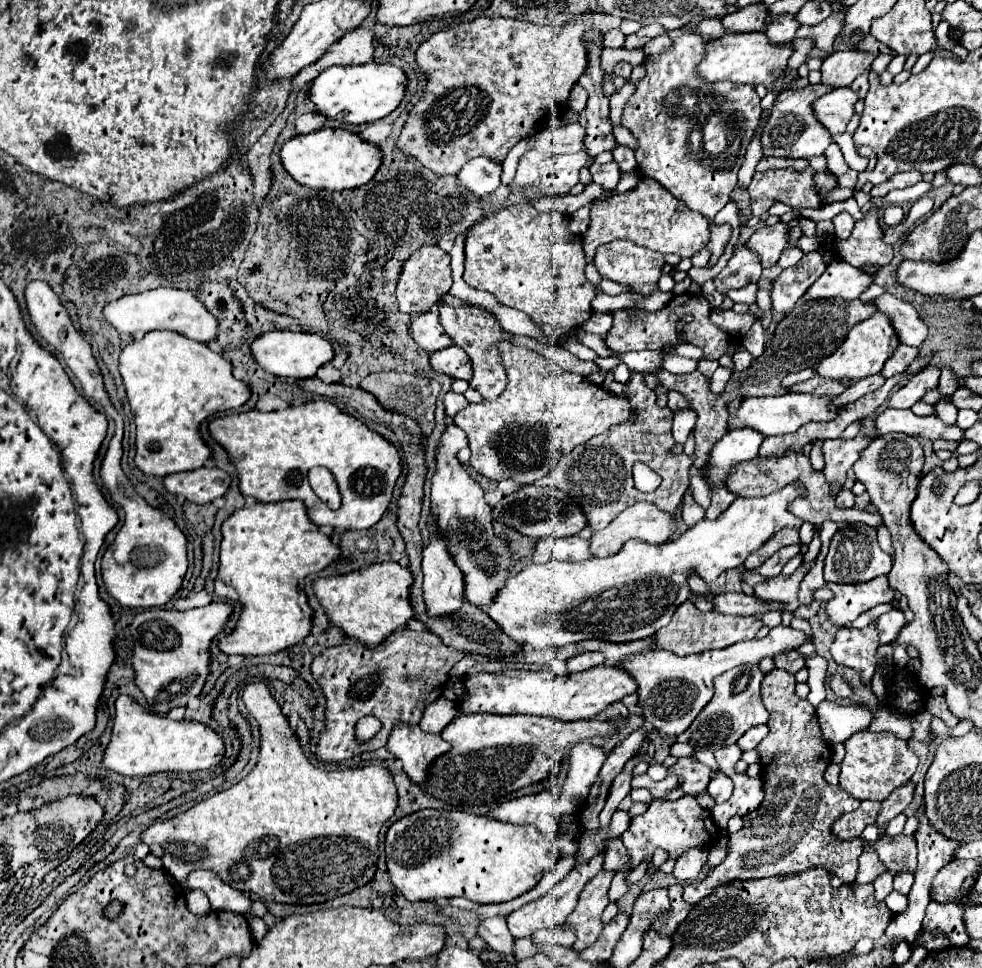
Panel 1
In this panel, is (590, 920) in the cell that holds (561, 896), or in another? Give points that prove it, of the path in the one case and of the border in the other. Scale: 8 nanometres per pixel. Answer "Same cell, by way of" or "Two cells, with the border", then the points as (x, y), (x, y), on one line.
Two cells, with the border (564, 925), (569, 914), (575, 910), (580, 893), (587, 885), (587, 882), (591, 881), (592, 877), (595, 877), (596, 873), (603, 869)

